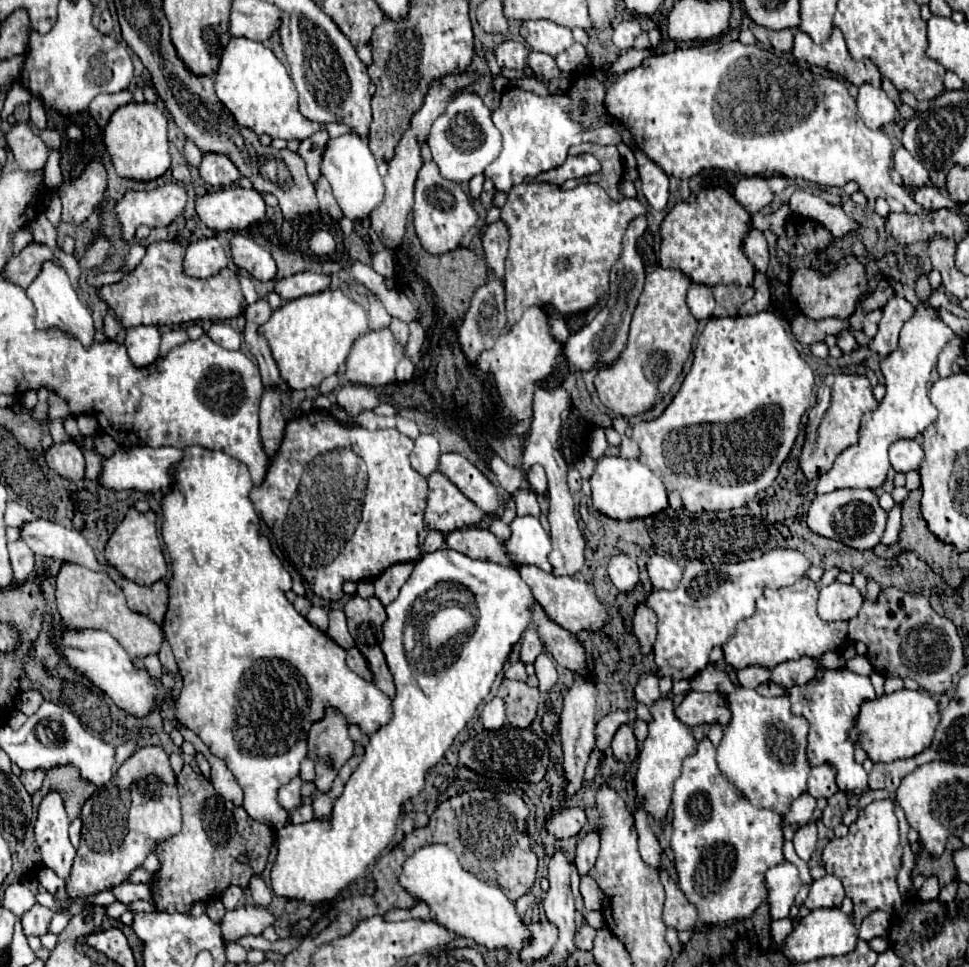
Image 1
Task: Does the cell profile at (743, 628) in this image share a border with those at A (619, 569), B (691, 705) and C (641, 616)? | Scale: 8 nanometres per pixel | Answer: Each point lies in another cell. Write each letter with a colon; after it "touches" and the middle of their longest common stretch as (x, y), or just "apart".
A: apart
B: apart
C: apart

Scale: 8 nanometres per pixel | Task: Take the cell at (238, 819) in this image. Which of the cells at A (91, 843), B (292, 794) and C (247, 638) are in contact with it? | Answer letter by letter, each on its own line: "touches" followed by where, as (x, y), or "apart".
A: touches (180, 813)
B: apart
C: touches (256, 819)

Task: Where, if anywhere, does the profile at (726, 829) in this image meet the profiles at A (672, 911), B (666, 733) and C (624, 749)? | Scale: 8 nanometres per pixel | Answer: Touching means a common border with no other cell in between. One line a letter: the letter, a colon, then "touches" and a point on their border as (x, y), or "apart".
A: touches (687, 900)
B: touches (679, 775)
C: apart

